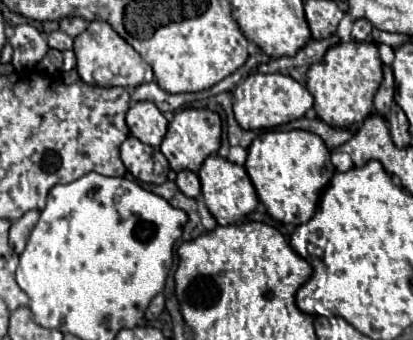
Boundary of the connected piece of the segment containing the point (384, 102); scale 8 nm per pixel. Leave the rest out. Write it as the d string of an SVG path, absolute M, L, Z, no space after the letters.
M383 67L383 83L375 95L375 113L385 117L389 113L389 107L393 103L393 95L395 95L395 79L393 79L393 71L389 67Z

